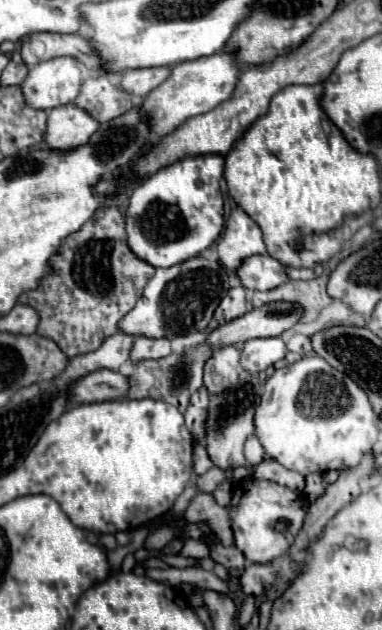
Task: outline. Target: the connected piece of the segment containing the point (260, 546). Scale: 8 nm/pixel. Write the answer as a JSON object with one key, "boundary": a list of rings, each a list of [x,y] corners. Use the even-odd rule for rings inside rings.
{"boundary":[[[253,477],[241,481],[235,487],[229,505],[229,513],[233,519],[235,547],[241,549],[245,559],[251,563],[271,563],[273,559],[287,555],[299,529],[303,527],[307,505],[309,503],[307,499],[303,499],[301,493],[295,493],[277,483],[257,481]]]}

